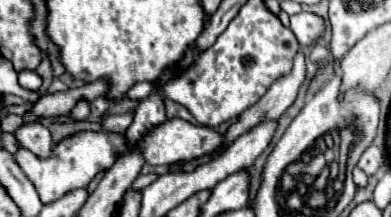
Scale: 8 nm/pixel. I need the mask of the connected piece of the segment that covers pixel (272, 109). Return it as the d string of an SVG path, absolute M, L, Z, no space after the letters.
M299 51L295 55L293 61L293 69L289 75L279 77L269 91L251 107L247 109L237 123L233 123L229 127L229 131L225 133L225 143L229 145L235 137L239 137L243 131L255 127L259 121L267 121L267 119L279 119L297 99L301 85L305 83L305 75L307 75L307 67L305 67L305 53Z

